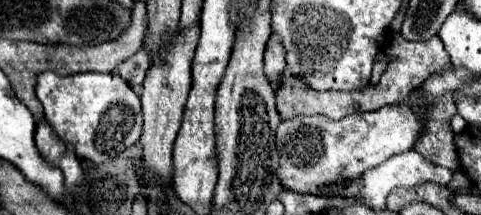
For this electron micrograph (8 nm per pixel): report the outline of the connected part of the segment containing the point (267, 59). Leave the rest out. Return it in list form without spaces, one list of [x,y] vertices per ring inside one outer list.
[[[272,34],[266,44],[266,52],[264,52],[264,72],[272,84],[276,84],[276,80],[280,80],[284,66],[286,66],[284,46],[280,44],[280,36]]]

